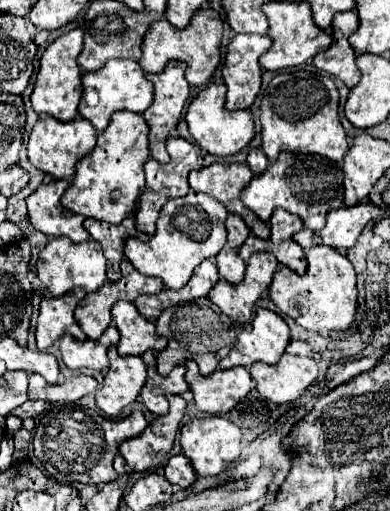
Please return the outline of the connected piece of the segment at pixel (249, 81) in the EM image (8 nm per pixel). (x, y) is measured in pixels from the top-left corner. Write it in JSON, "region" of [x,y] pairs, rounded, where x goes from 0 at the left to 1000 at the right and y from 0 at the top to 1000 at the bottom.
{"region":[[[608,67],[592,86],[582,90],[577,106],[577,125],[567,133],[572,160],[582,168],[582,215],[628,215],[649,204],[654,188],[664,184],[669,168],[669,129],[664,129],[664,110],[679,106],[695,94],[695,74],[685,67]]]}

